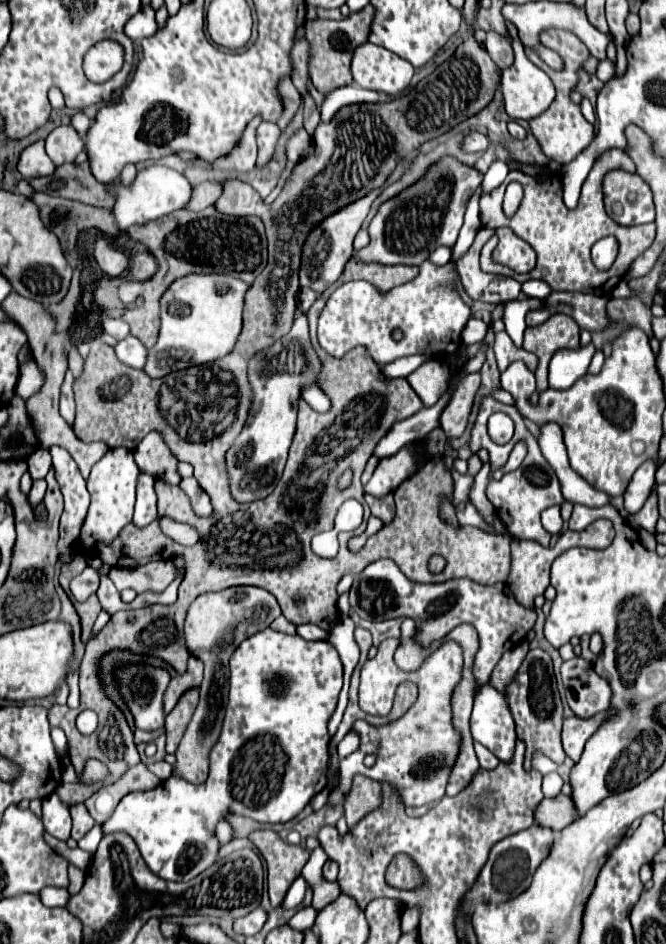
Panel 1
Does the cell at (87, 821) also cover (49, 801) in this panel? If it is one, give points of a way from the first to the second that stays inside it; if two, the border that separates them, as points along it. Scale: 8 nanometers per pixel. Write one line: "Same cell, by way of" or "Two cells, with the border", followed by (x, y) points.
Two cells, with the border (69, 807), (71, 821), (73, 822), (71, 837)

